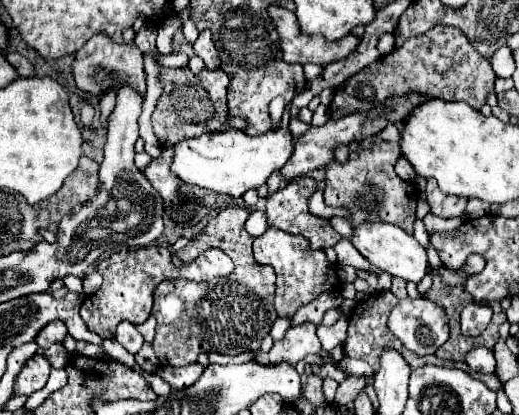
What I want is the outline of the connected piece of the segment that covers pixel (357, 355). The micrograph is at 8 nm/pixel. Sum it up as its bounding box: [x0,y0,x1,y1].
[344,291,444,369]

